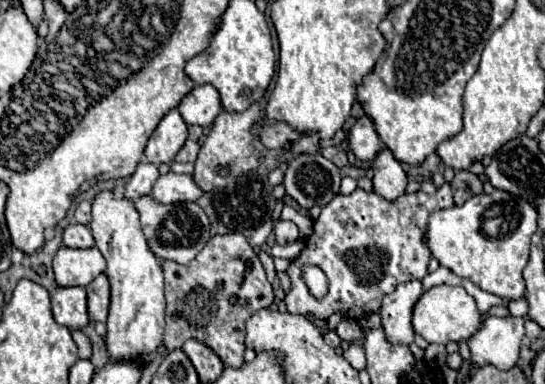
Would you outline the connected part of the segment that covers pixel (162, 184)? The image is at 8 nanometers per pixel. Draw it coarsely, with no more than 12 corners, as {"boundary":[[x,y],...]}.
{"boundary":[[169,172],[151,196],[161,204],[195,202],[203,192],[191,176]]}

